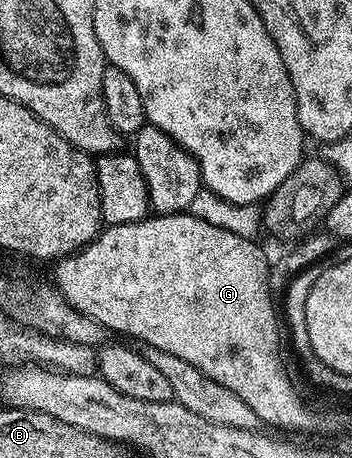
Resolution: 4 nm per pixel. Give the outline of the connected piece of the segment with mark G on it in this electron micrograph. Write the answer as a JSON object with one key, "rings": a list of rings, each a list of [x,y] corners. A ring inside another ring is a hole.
{"rings":[[[191,213],[153,214],[136,223],[105,226],[75,255],[65,255],[55,264],[54,286],[75,311],[98,321],[109,332],[117,331],[120,337],[133,335],[141,339],[141,344],[190,361],[206,377],[214,377],[218,385],[238,393],[254,409],[261,424],[285,427],[288,431],[324,431],[327,417],[304,404],[280,360],[282,327],[276,324],[278,307],[272,304],[274,295],[268,286],[270,259],[258,244],[238,237],[238,233],[218,229],[218,225],[210,225],[210,221],[202,221]]]}

